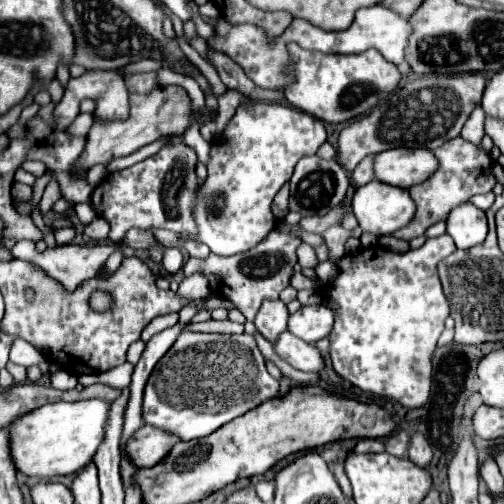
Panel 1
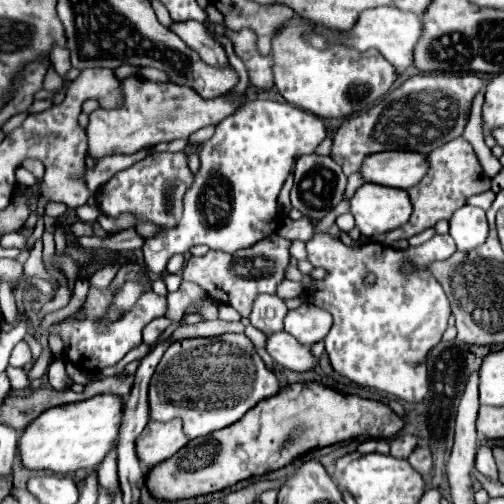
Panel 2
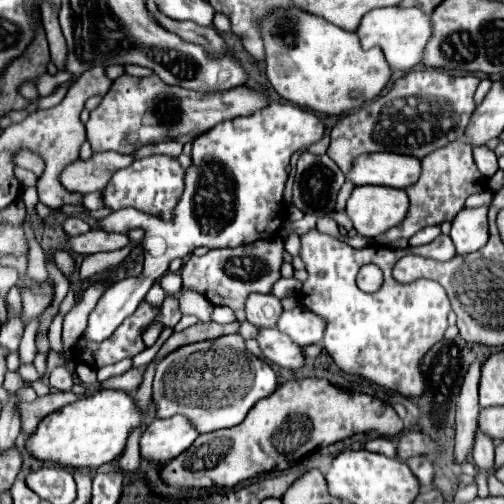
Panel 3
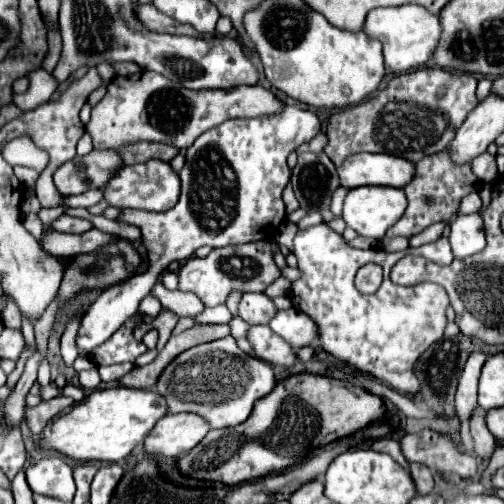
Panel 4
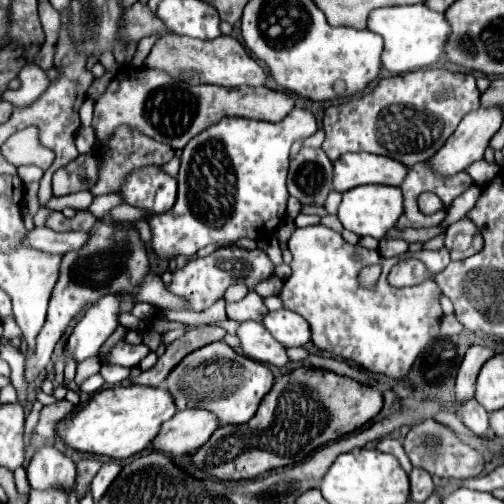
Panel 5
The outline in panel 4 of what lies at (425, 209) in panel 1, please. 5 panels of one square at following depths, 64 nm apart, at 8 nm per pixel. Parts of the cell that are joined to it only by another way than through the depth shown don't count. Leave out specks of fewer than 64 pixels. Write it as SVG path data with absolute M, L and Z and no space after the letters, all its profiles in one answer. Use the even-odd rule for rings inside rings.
M446 150L436 152L432 156L424 156L424 160L420 160L416 164L414 180L404 188L404 192L408 196L408 208L406 208L404 216L398 220L398 224L386 232L386 236L410 238L434 222L452 220L458 214L460 200L464 196L468 196L470 192L478 192L480 188L482 188L482 182L470 172L470 164L462 164L462 166L452 164L452 156Z

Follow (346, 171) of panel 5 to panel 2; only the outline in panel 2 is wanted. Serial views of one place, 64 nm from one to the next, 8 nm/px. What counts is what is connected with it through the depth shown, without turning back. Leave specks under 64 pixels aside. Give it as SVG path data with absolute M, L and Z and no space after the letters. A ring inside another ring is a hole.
M402 150L378 152L364 160L360 172L368 182L408 190L428 172L428 156Z

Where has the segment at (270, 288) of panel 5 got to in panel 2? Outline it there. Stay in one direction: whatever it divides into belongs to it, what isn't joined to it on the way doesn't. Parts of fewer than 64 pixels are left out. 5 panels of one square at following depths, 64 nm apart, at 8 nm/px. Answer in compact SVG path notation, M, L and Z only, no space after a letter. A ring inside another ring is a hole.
M284 280L280 286L278 286L278 296L282 300L290 300L290 298L296 298L300 296L302 292L302 286L298 282L290 282L290 280Z

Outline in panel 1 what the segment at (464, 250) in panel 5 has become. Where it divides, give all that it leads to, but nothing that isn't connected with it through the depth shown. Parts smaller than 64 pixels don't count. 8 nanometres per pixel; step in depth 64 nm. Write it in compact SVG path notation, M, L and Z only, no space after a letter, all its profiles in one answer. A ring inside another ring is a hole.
M464 202L452 208L446 224L448 224L448 234L454 238L460 250L466 250L484 242L488 233L486 214L470 202Z

